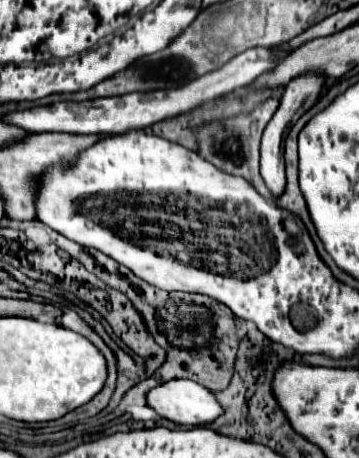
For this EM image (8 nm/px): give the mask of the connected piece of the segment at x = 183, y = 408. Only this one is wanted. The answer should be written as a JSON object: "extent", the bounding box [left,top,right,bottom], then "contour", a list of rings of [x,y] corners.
{"extent":[148,379,224,427],"contour":[[[172,379],[148,393],[148,405],[164,419],[178,425],[200,427],[224,415],[214,393],[190,379]]]}

